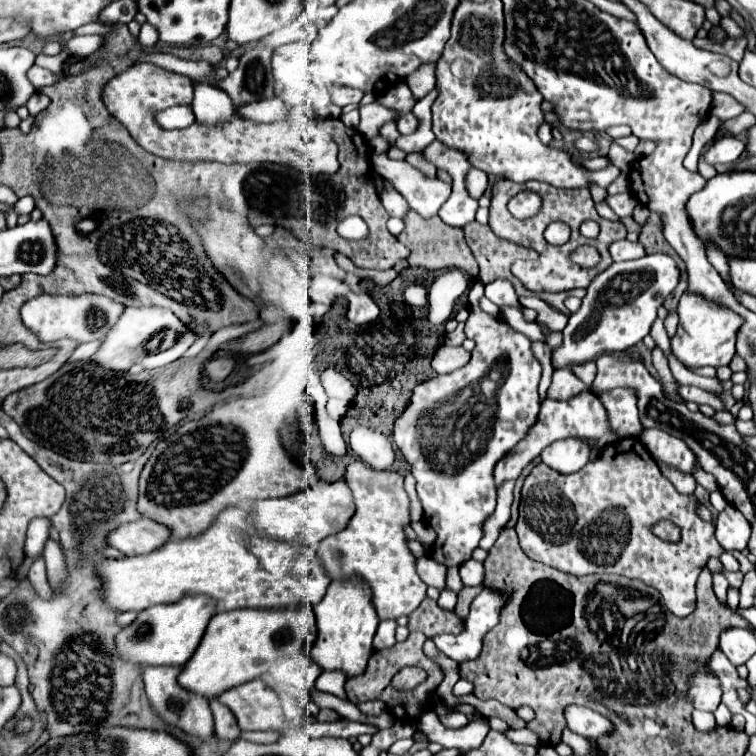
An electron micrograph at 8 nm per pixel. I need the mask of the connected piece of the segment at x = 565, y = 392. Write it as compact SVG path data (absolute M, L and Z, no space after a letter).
M556 369L553 372L547 397L555 399L555 401L569 400L577 397L583 391L595 393L591 386L585 385L581 379L572 373L571 369Z

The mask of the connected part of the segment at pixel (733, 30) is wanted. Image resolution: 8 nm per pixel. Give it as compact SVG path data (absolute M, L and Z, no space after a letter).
M723 17L723 27L725 27L725 31L727 31L727 35L729 37L733 37L733 39L739 39L739 37L743 37L745 35L745 31L731 19L731 17Z

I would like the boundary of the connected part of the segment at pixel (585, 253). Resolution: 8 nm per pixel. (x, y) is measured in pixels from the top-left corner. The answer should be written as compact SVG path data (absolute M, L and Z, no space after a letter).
M581 247L577 249L577 263L581 263L583 267L593 267L599 261L599 253L593 247Z

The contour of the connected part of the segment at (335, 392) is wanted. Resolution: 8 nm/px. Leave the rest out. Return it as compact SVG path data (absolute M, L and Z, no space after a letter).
M325 369L321 373L321 383L323 383L329 397L337 397L337 399L343 399L343 401L351 401L355 397L355 387L351 385L351 381L345 379L335 369Z

